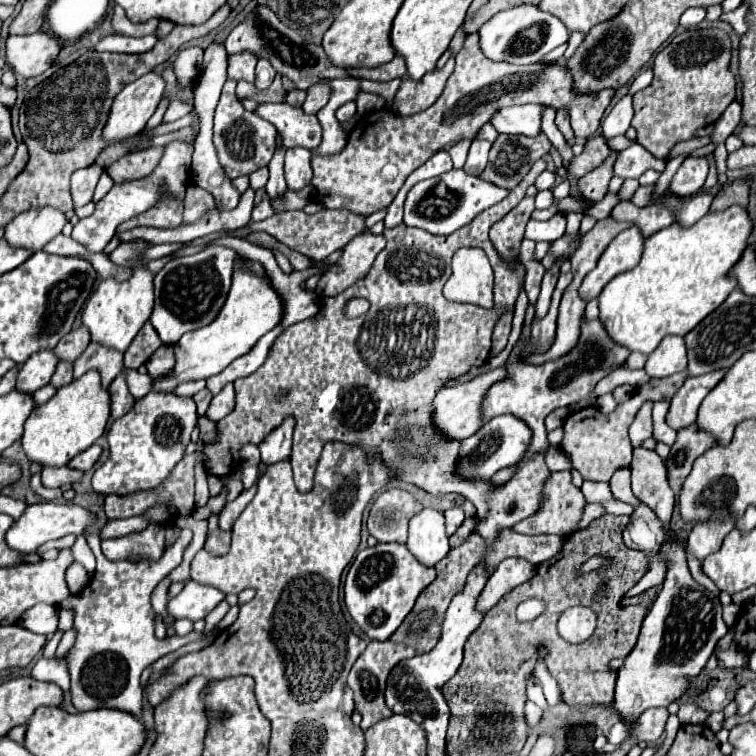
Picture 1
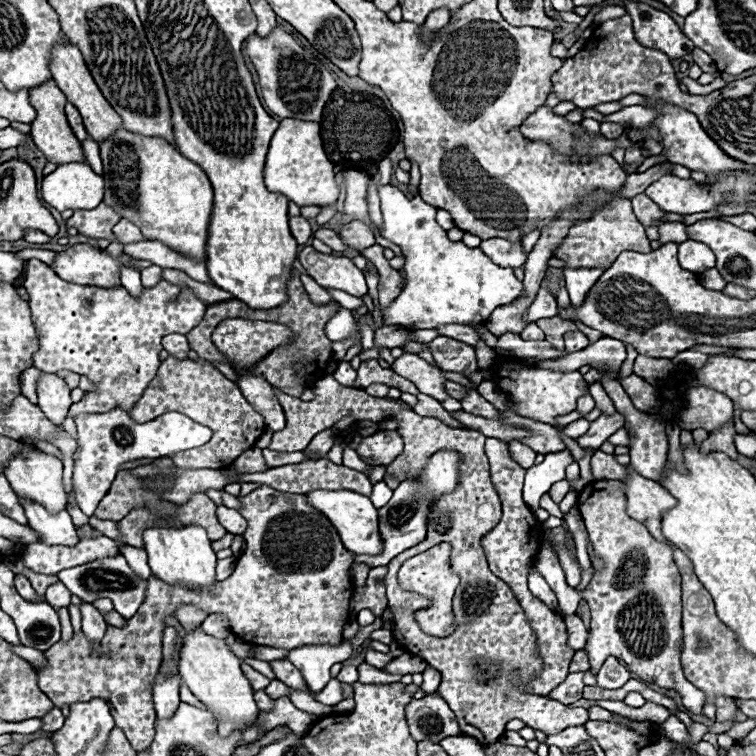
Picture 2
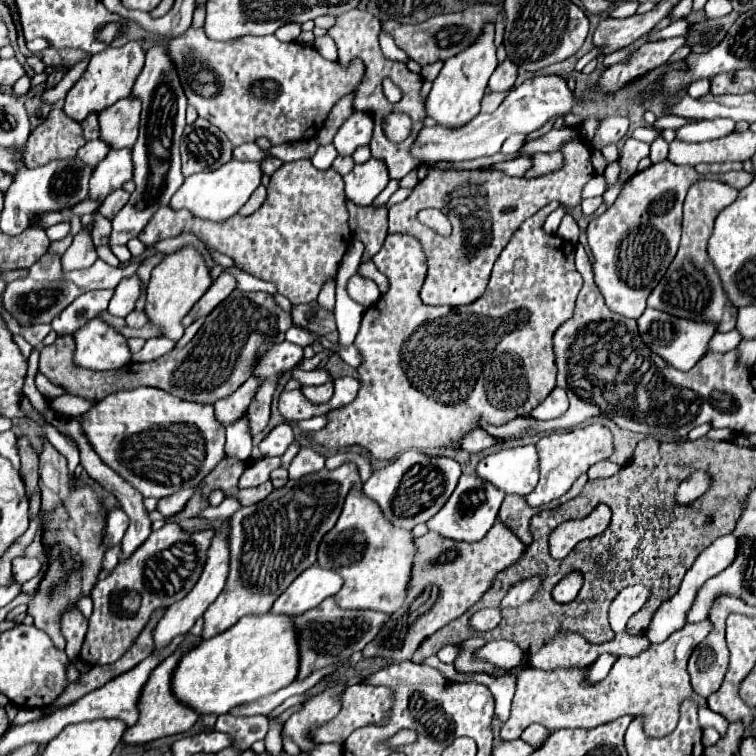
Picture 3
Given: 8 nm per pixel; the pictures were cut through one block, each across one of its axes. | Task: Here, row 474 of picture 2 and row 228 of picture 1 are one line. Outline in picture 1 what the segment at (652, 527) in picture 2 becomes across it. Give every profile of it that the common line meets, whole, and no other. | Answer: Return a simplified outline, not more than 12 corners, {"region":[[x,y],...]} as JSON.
{"region":[[632,226],[604,250],[580,286],[584,300],[598,298],[618,274],[642,256],[644,236]]}

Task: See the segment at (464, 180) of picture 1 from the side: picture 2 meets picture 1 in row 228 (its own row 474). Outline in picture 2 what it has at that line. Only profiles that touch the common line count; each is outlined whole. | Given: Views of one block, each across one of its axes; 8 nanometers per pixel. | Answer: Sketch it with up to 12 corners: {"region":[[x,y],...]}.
{"region":[[434,454],[378,510],[382,552],[356,554],[386,566],[426,536],[430,504],[458,484],[458,454]]}

